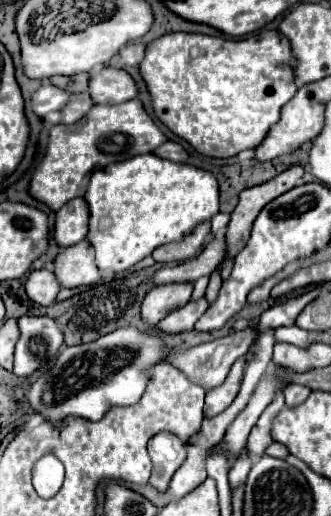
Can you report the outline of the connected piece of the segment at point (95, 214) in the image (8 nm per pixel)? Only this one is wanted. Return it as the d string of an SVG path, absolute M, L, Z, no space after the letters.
M152 153L138 155L126 161L110 163L100 171L94 171L84 195L84 201L90 211L88 221L88 241L96 249L96 267L100 271L126 271L136 265L140 259L152 255L152 251L160 245L180 241L192 229L212 219L218 213L218 183L212 173L204 169L196 169L184 163L172 163L168 159L160 159Z

